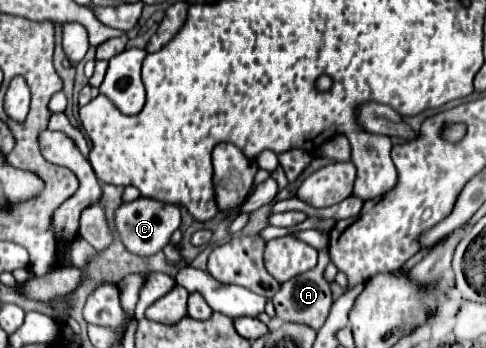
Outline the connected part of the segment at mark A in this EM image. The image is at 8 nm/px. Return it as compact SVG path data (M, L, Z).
M319 251L319 261L317 261L317 269L311 269L307 273L301 273L293 279L289 279L287 283L281 285L281 289L275 293L273 297L273 305L275 305L275 311L277 311L277 317L283 319L283 321L291 321L291 323L305 323L313 329L321 329L327 315L329 315L329 309L333 305L333 299L331 299L331 285L329 281L323 277L323 271L325 271L325 265L327 265L329 257L327 257L327 251Z

